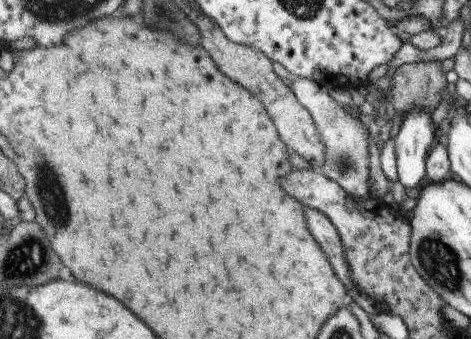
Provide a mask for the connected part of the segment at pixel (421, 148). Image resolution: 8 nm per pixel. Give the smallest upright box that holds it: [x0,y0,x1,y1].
[395,110,436,189]

